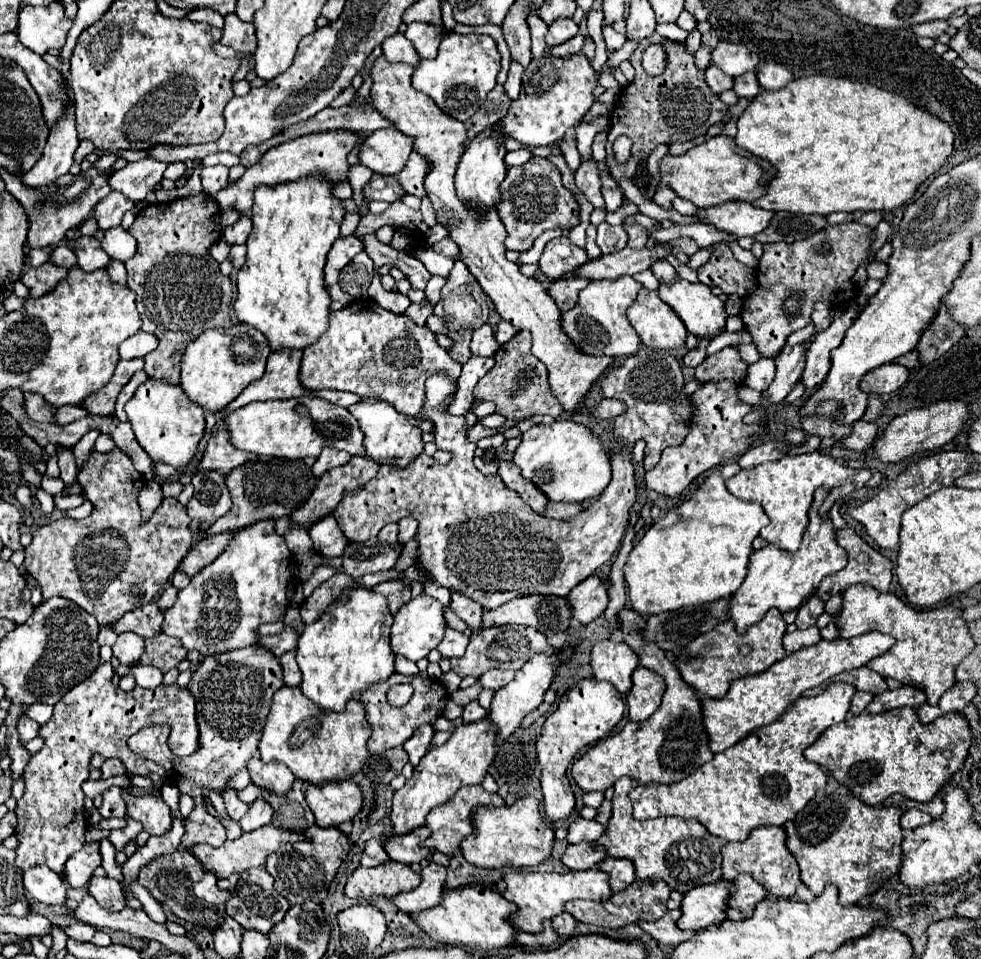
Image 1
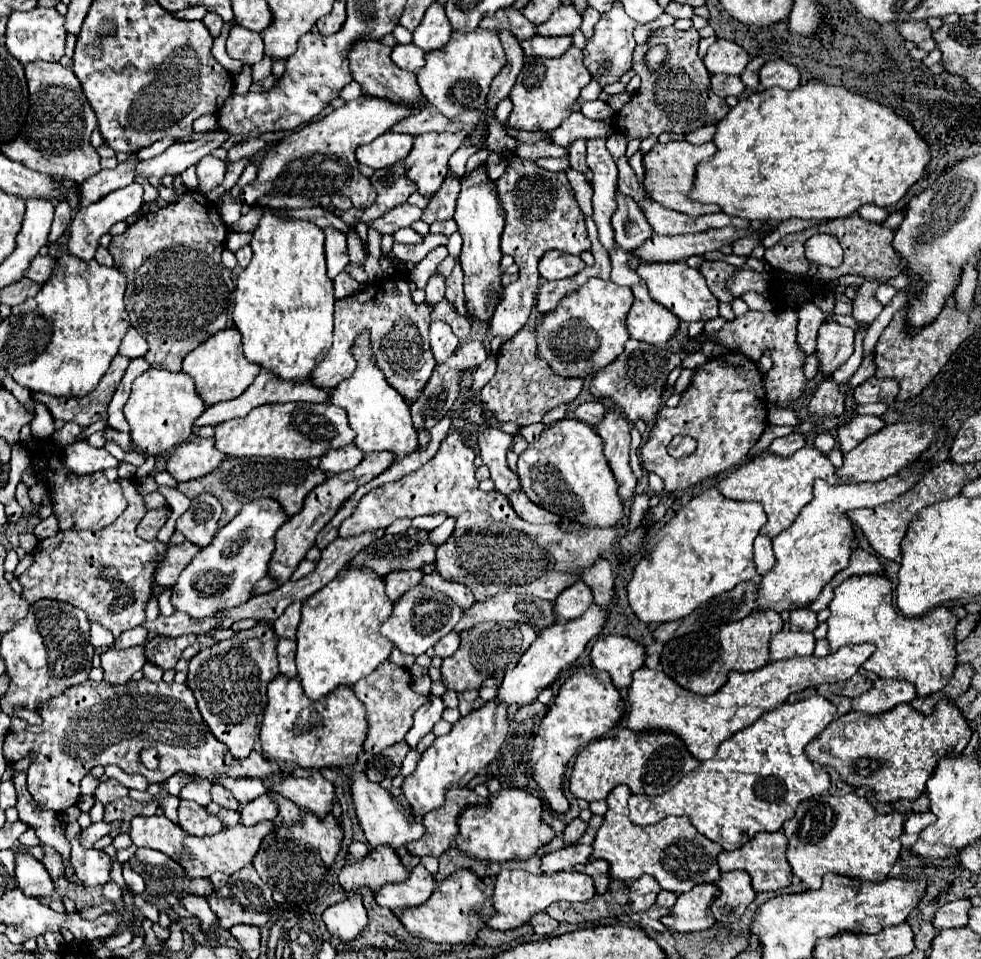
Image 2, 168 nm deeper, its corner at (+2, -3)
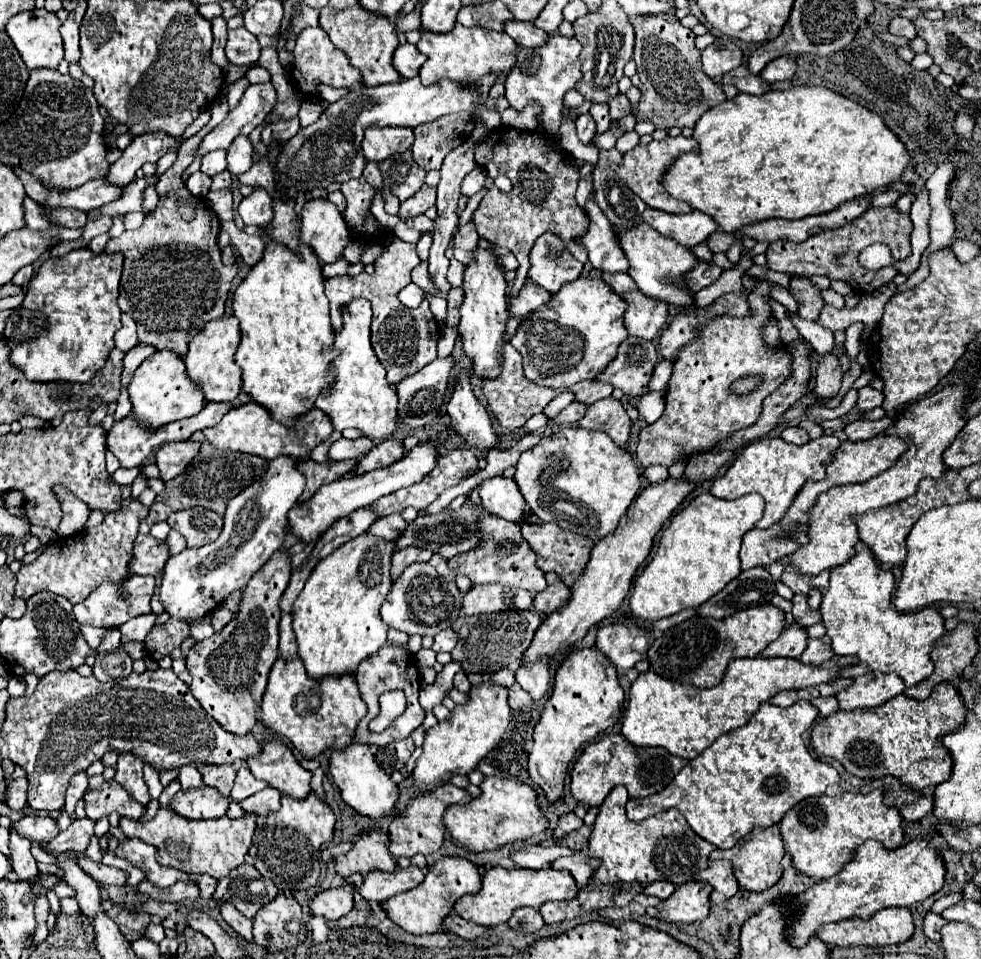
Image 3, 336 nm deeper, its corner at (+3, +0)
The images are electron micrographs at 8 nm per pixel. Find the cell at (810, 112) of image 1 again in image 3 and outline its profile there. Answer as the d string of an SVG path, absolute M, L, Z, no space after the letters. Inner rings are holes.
M802 85L760 97L738 93L734 99L708 109L696 121L692 137L698 141L698 153L676 157L660 183L674 199L710 215L726 233L736 233L744 225L764 219L802 219L828 213L844 201L894 183L908 165L906 147L884 125L880 115L826 87Z

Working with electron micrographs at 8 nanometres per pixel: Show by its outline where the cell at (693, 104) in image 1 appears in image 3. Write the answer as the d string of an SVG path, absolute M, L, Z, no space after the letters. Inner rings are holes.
M630 15L628 21L636 31L634 61L638 65L642 91L636 113L638 121L652 121L658 129L694 127L702 113L726 99L722 87L704 75L694 33L682 27L676 15Z

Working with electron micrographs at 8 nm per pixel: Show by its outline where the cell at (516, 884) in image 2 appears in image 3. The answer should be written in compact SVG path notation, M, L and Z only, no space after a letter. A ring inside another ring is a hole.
M488 867L488 871L482 877L482 889L474 895L464 895L456 901L454 911L476 925L482 927L494 927L500 923L506 923L510 913L518 907L534 907L538 909L542 903L548 901L562 901L562 899L572 899L576 897L578 887L572 881L572 875L568 871L556 871L556 869L540 869L540 871L530 871L530 869L504 869L504 867Z

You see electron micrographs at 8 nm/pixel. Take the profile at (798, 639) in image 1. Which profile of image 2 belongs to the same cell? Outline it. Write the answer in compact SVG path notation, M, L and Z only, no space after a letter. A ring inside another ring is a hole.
M779 632L771 640L771 656L769 662L787 660L795 656L809 656L815 648L815 636L809 632Z

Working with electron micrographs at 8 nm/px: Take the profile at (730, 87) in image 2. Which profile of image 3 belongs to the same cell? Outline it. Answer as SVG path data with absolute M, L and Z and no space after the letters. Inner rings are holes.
M740 65L738 69L732 69L732 73L726 73L722 81L724 85L732 83L734 87L738 87L738 91L750 93L750 95L764 95L770 91L770 85L760 75L752 75L744 65Z

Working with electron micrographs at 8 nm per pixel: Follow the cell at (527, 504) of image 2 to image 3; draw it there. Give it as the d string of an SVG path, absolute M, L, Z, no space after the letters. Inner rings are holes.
M492 477L480 485L480 501L482 507L506 521L520 521L524 513L528 513L528 505L520 497L518 485L508 477Z

